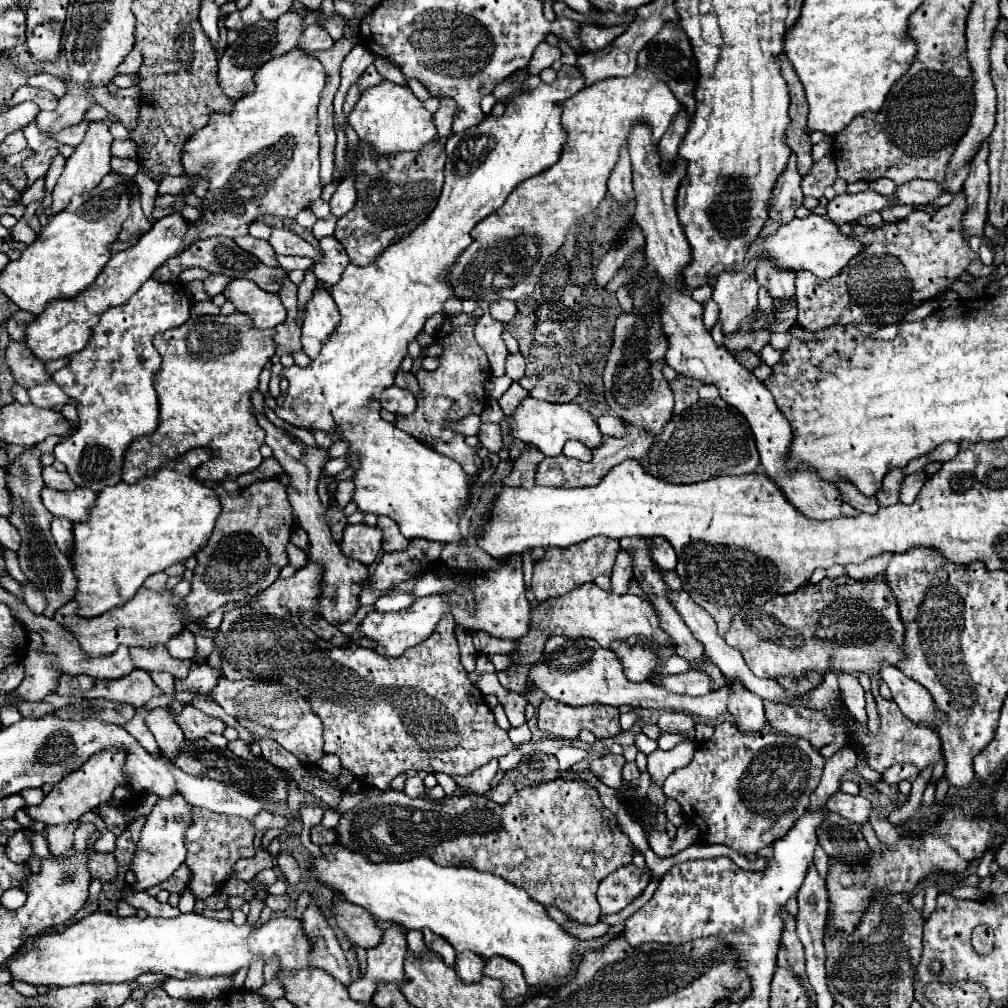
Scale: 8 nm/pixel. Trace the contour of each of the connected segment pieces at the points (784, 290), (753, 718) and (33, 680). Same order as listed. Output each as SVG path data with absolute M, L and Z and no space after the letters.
M762 257L756 267L756 281L770 291L772 297L792 299L794 297L794 279L796 273L790 269L778 269L776 261L770 257Z
M740 681L732 683L728 711L734 717L734 723L748 733L758 733L766 725L762 699L754 693L748 693Z
M30 649L26 653L24 659L24 667L26 667L26 675L22 679L22 683L14 689L14 695L18 697L18 701L42 701L48 693L54 691L54 685L58 685L58 673L54 673L54 669L46 667L46 663L50 661L50 653L42 651L34 651Z

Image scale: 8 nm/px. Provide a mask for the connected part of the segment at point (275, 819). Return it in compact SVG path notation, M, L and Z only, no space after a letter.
M267 811L260 812L253 821L256 831L262 829L284 828L289 824L289 820L279 815L273 815Z

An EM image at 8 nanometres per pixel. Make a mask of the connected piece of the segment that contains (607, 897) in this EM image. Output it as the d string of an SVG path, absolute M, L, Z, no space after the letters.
M632 863L610 873L598 887L598 903L604 915L622 911L628 903L642 895L652 873L648 867L636 869Z

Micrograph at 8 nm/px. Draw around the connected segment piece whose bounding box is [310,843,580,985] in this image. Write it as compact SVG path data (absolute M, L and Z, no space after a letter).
M340 843L320 845L320 851L322 857L310 859L316 879L340 893L346 901L370 911L370 915L378 921L392 921L406 929L430 929L444 937L458 953L468 949L482 959L502 955L522 967L522 973L530 985L558 981L558 977L566 977L572 969L574 949L578 947L580 939L562 931L560 925L546 915L544 905L538 905L526 893L522 893L522 889L502 881L500 877L494 877L492 873L480 873L466 867L442 867L424 855L402 863L372 863L366 855L346 849Z

